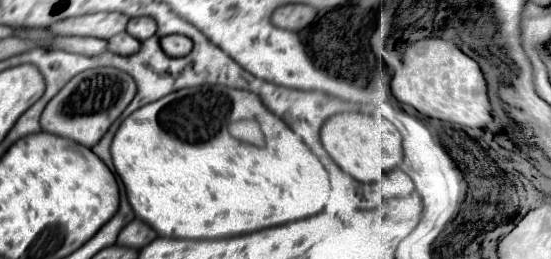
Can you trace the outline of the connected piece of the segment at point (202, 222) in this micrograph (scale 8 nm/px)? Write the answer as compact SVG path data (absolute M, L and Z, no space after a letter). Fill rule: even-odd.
M205 85L205 87L191 87L191 89L181 89L177 93L165 95L141 109L137 109L135 113L131 113L117 129L113 141L111 141L111 159L113 159L113 167L115 173L119 175L119 179L125 185L125 193L127 193L127 201L131 205L131 209L135 211L135 217L145 221L149 227L153 227L157 231L159 237L173 237L173 239L221 239L221 237L235 237L235 235L245 235L245 233L253 233L257 229L267 229L273 225L283 225L289 221L299 221L311 215L317 215L319 211L323 211L327 197L329 197L329 175L323 169L323 165L317 161L317 157L313 157L313 153L309 151L309 147L291 131L287 129L287 125L275 117L255 93L249 91L241 91L241 89L231 89L231 87L221 87L221 85ZM239 119L257 119L261 125L267 125L267 143L265 147L255 147L243 141L237 141L235 137L229 135L227 125L229 121L239 121Z

